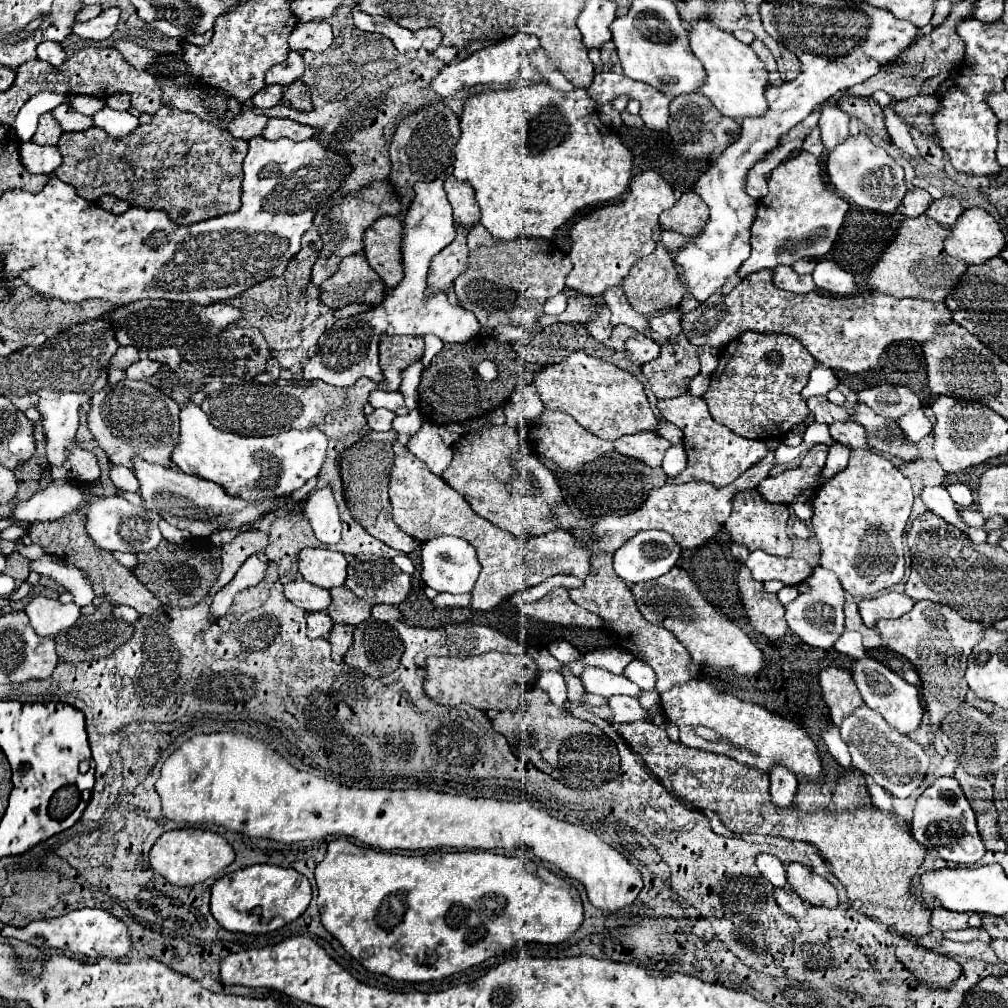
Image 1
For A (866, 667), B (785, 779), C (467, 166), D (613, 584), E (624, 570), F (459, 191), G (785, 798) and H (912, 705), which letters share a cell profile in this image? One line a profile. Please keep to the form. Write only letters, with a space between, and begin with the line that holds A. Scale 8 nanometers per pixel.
A H
B G
C
D
E
F

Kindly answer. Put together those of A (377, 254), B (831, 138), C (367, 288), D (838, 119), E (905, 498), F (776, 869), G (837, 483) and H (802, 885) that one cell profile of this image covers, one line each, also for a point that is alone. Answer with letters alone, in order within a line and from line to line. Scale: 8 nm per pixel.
A
B D
C
E G
F
H

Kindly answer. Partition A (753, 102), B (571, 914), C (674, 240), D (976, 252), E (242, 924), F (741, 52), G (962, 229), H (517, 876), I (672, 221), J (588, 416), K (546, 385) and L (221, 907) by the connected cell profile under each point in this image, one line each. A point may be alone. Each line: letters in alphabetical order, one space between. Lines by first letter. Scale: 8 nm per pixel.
A F
B H
C
D G
E L
I
J K

